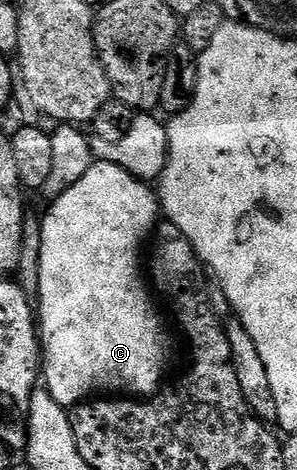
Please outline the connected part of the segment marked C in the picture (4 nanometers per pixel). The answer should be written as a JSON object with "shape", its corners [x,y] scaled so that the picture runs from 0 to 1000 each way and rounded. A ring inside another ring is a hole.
{"shape":[[[327,345],[215,415],[165,430],[168,447],[141,462],[141,523],[135,526],[135,619],[121,651],[121,683],[135,694],[135,794],[148,804],[148,823],[212,866],[246,866],[320,840],[515,840],[549,817],[545,791],[559,785],[559,717],[545,711],[545,683],[519,660],[508,617],[485,596],[485,523],[539,470],[539,428],[488,385],[465,383],[404,353],[377,345]]]}

